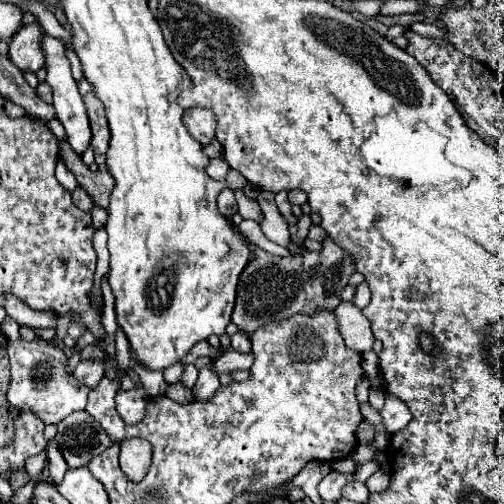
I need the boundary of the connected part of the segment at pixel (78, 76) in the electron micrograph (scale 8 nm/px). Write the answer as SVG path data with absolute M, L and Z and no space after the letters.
M66 46L66 58L68 58L70 66L72 66L72 76L74 76L74 80L76 80L76 82L82 80L82 78L84 78L84 74L82 74L82 64L80 64L76 52L72 52L70 46Z

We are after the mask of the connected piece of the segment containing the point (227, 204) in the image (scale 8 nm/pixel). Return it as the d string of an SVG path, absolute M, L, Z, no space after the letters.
M224 190L220 196L218 196L218 208L224 216L232 216L238 212L236 208L236 198L234 198L234 192L232 190Z

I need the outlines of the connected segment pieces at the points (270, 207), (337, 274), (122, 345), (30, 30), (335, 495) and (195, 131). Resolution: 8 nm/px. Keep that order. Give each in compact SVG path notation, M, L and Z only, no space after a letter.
M260 192L258 194L258 204L264 212L264 220L260 224L264 236L268 236L268 240L288 248L290 246L290 232L288 232L288 222L284 220L284 216L280 214L276 202L274 202L274 196L268 194L268 192Z
M324 240L322 252L304 252L304 254L290 254L290 256L274 256L260 248L254 250L254 260L244 268L236 306L232 312L232 322L248 334L254 334L258 328L286 320L294 314L316 314L322 310L334 310L340 304L340 292L346 288L352 270L352 258L332 240Z
M120 328L116 330L116 362L120 364L120 368L128 368L130 362L132 362L128 338L126 338L126 334Z
M40 24L22 26L10 40L10 58L20 70L38 72L44 66Z
M330 472L320 484L318 484L318 494L322 496L325 502L336 502L340 499L340 490L344 484L348 484L352 480L352 476L340 474L340 472Z
M186 110L184 114L184 126L188 128L188 132L202 144L210 144L216 132L216 116L212 116L212 112L208 110Z

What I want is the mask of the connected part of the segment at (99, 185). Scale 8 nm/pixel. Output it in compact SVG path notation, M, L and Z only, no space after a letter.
M58 140L58 158L68 166L68 170L76 176L78 186L88 192L92 202L100 208L108 208L110 192L112 192L112 176L108 176L106 170L92 172L74 152L68 148L66 140Z

